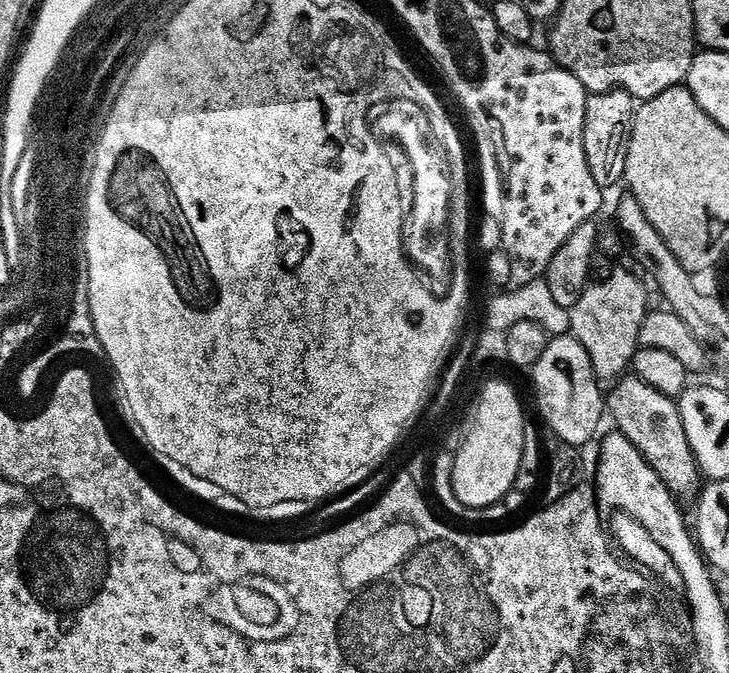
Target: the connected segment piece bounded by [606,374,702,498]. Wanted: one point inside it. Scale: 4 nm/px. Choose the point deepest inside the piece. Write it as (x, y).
(651, 421)

